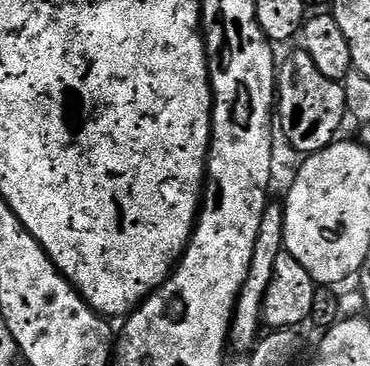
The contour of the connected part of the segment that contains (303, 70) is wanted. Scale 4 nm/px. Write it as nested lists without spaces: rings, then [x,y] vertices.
[[[298,49],[286,63],[282,62],[277,76],[275,115],[283,134],[304,157],[327,149],[338,138],[337,130],[347,123],[345,88],[340,82],[322,75],[315,61],[304,49]]]

